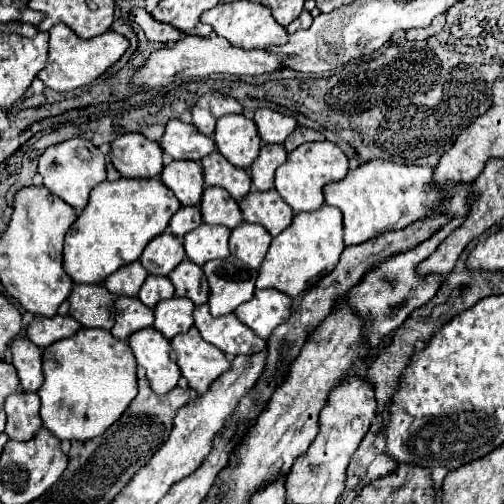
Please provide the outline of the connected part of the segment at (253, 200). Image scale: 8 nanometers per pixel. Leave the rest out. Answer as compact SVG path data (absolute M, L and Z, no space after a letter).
M275 188L265 192L249 192L249 196L241 200L239 208L247 222L261 224L271 236L281 234L293 220L293 210L285 204L285 200L281 200Z

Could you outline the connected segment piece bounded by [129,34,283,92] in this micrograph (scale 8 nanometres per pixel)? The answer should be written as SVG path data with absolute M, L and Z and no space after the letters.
M211 34L207 38L197 38L197 36L183 36L177 40L171 48L165 46L157 52L153 52L145 64L133 74L129 80L131 88L147 92L147 90L157 90L163 86L169 86L171 82L179 78L205 78L209 74L237 74L237 76L259 76L265 72L275 72L281 68L281 56L269 54L267 50L243 50L231 46L227 40L221 40L221 36Z

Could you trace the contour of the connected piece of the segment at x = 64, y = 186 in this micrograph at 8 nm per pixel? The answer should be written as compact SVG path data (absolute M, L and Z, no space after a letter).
M71 138L57 146L49 146L39 158L39 174L43 176L45 188L81 212L87 206L89 192L105 180L105 156L83 138Z

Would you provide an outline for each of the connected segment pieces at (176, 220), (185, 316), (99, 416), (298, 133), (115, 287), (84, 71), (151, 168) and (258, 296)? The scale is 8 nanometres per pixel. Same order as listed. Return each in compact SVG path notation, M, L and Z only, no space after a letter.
M187 206L187 208L179 208L173 214L173 218L169 222L169 232L175 234L177 238L181 238L201 224L203 224L203 218L201 218L199 208L197 206Z
M173 296L169 300L161 300L153 308L155 312L153 328L171 340L173 336L183 334L193 326L193 308L195 304L189 298Z
M81 328L71 338L51 344L45 350L45 362L43 362L45 382L37 392L41 398L43 426L61 440L91 440L95 436L101 436L137 396L135 368L137 368L137 362L129 344L117 340L109 330Z
M301 126L295 128L293 134L291 134L291 136L285 140L285 144L283 144L285 150L287 150L287 152L293 152L299 144L303 144L303 142L305 142L305 132L307 132L307 128L301 128Z
M133 262L113 272L113 276L107 276L105 288L109 288L109 292L117 296L137 296L145 278L147 278L147 270L141 266L141 262Z
M55 24L49 30L49 34L51 34L49 60L47 60L47 68L43 68L39 74L39 80L43 80L45 86L49 86L55 92L67 92L67 90L75 90L79 86L91 84L109 66L113 66L129 48L129 40L115 30L107 30L95 38L83 40L75 32L71 32L65 24Z
M123 134L111 142L111 164L125 178L155 178L163 170L163 150L143 134Z
M269 288L269 290L257 290L253 300L241 304L235 310L235 316L257 336L267 340L271 332L289 318L289 312L291 312L291 298Z

